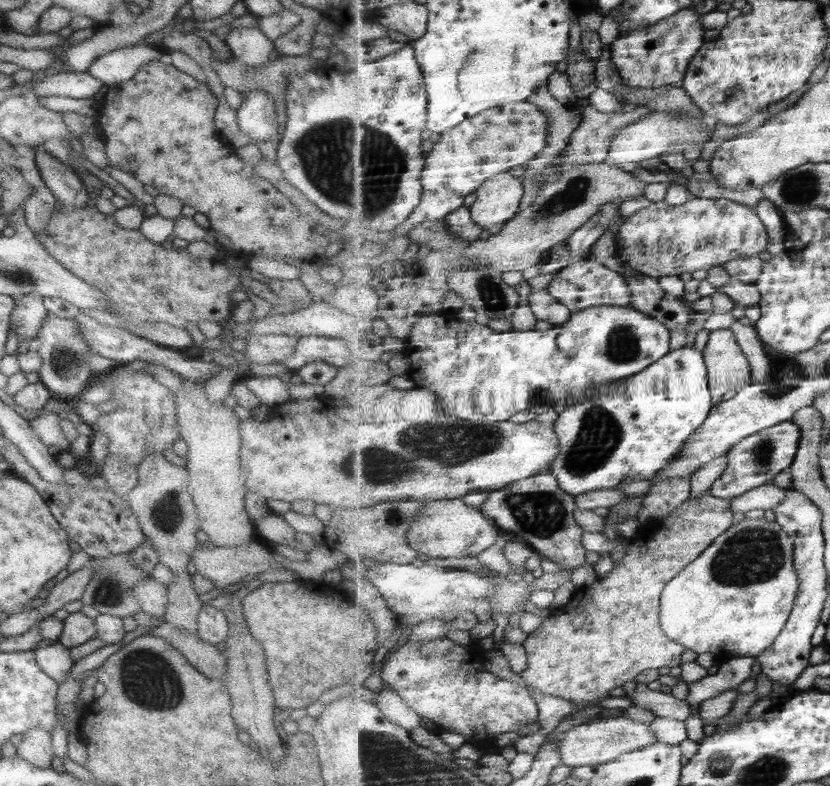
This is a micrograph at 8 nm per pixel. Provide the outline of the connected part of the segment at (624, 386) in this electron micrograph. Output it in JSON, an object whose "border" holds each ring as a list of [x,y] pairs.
{"border":[[[694,344],[670,352],[643,372],[614,384],[619,388],[611,390],[611,394],[600,393],[595,399],[569,405],[559,413],[556,430],[561,438],[561,453],[553,461],[551,472],[558,478],[560,488],[574,497],[615,488],[625,478],[651,481],[657,472],[675,462],[679,450],[707,420],[714,407],[704,353],[697,351]]]}

